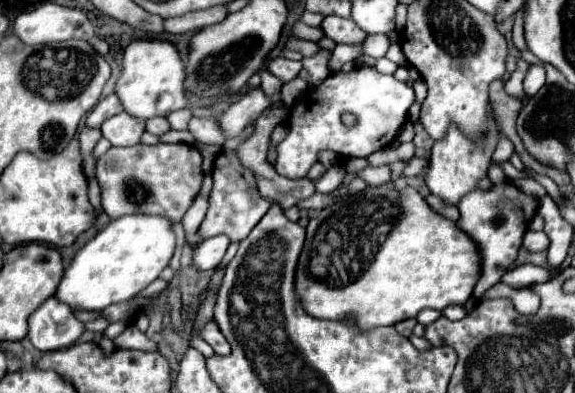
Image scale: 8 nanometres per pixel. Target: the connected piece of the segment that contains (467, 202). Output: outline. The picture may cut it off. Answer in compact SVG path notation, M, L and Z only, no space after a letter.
M504 181L504 183L496 183L490 189L482 191L482 189L474 189L474 193L462 197L462 201L458 201L458 211L460 211L460 219L456 221L456 225L466 231L482 249L482 277L478 279L476 287L474 287L474 297L480 299L494 283L500 281L502 273L508 269L508 265L514 263L518 249L522 245L522 237L528 229L530 219L536 215L538 211L538 197L524 193L522 189L518 189L516 185Z

